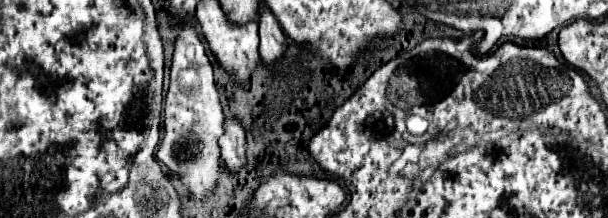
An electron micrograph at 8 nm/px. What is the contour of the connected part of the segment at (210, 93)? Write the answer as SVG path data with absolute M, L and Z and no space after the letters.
M182 20L178 26L178 38L174 42L174 56L170 64L170 88L164 98L164 140L158 146L156 158L168 166L170 172L178 174L190 188L192 196L204 198L218 178L222 166L218 138L222 136L224 112L220 106L218 90L212 78L212 64L206 50L196 34L192 22Z

